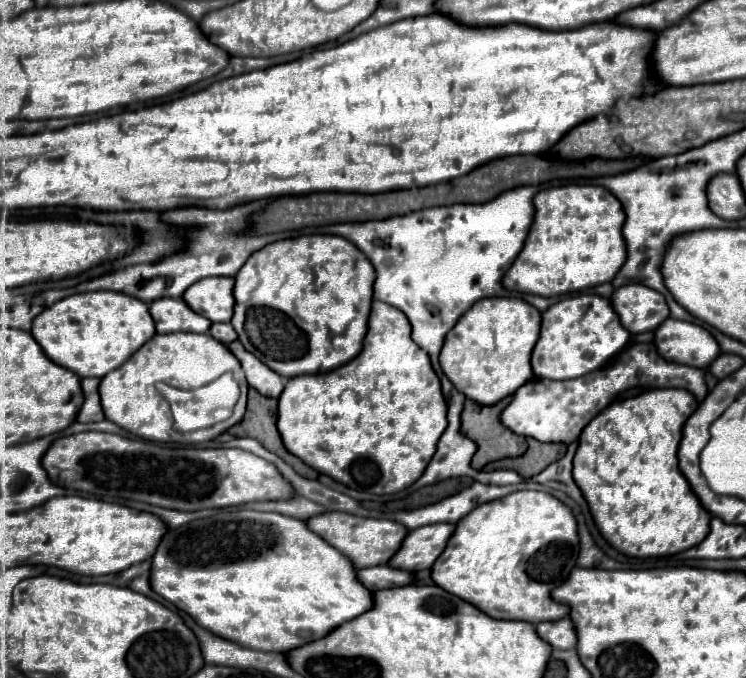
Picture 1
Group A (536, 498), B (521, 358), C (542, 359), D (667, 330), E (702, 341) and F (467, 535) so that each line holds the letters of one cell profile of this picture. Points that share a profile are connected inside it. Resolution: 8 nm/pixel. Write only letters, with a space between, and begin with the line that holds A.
A F
B
C
D E

